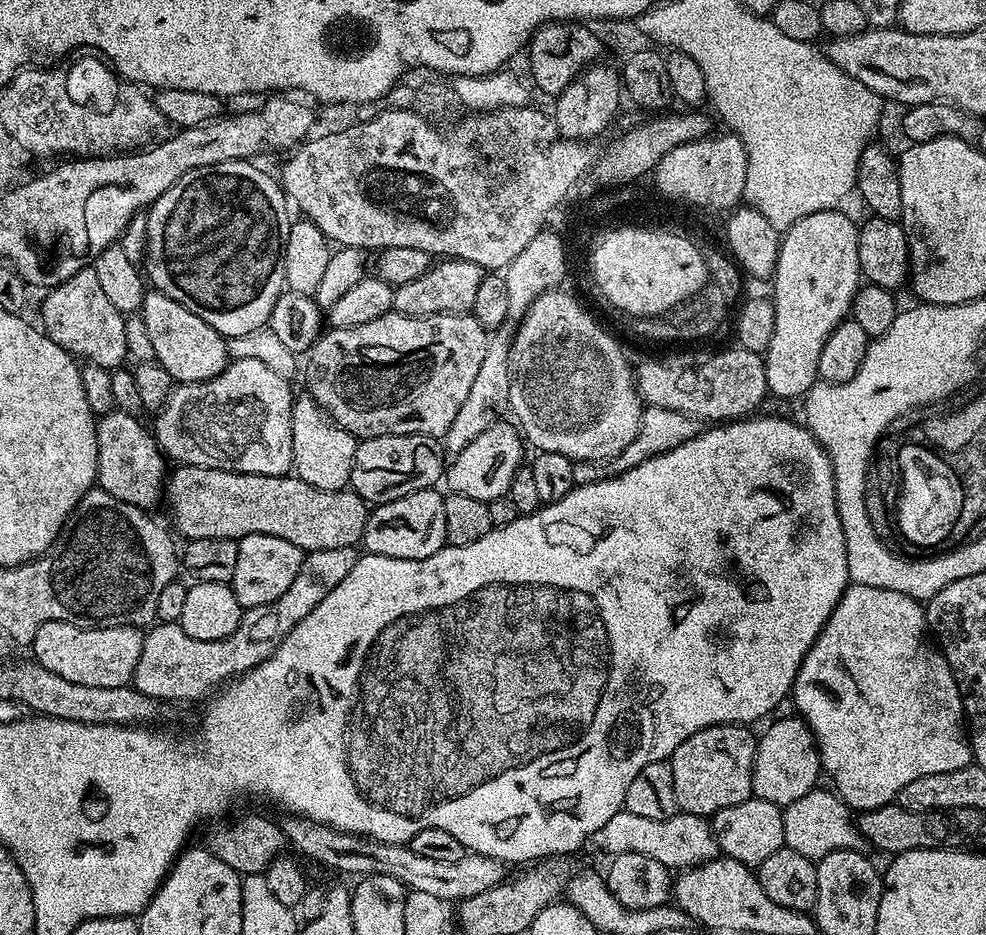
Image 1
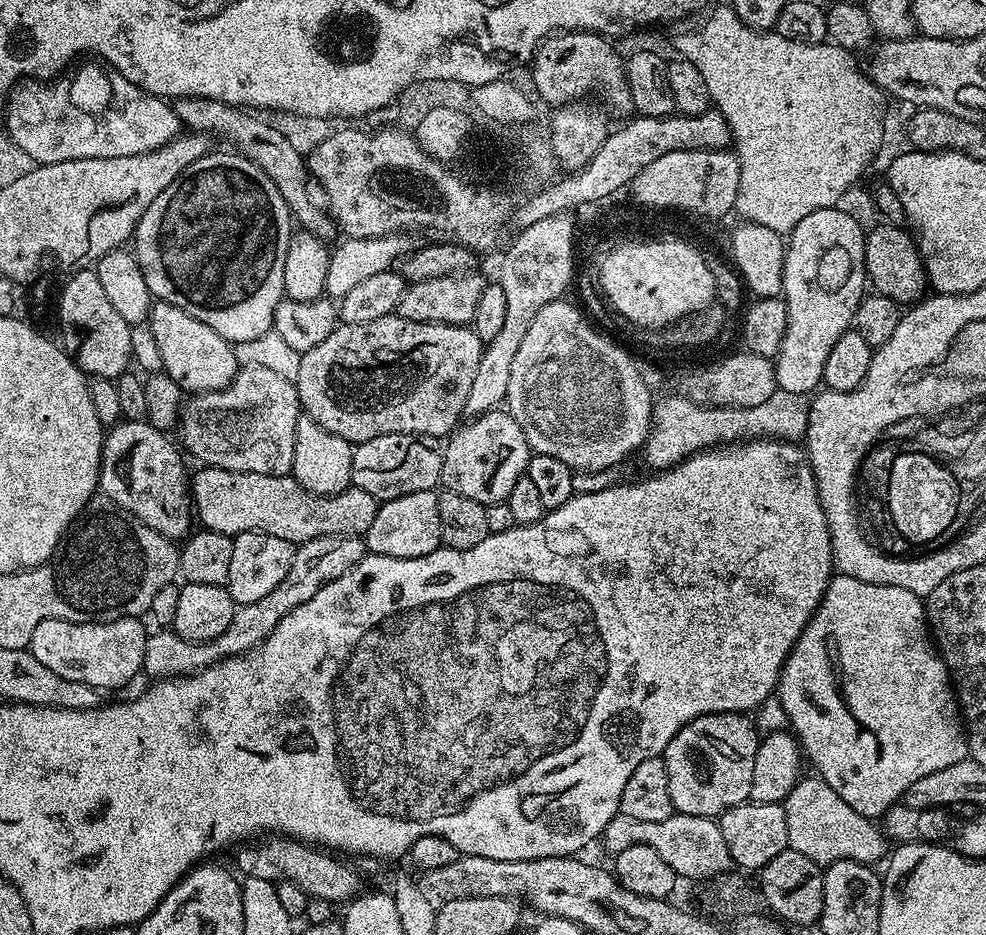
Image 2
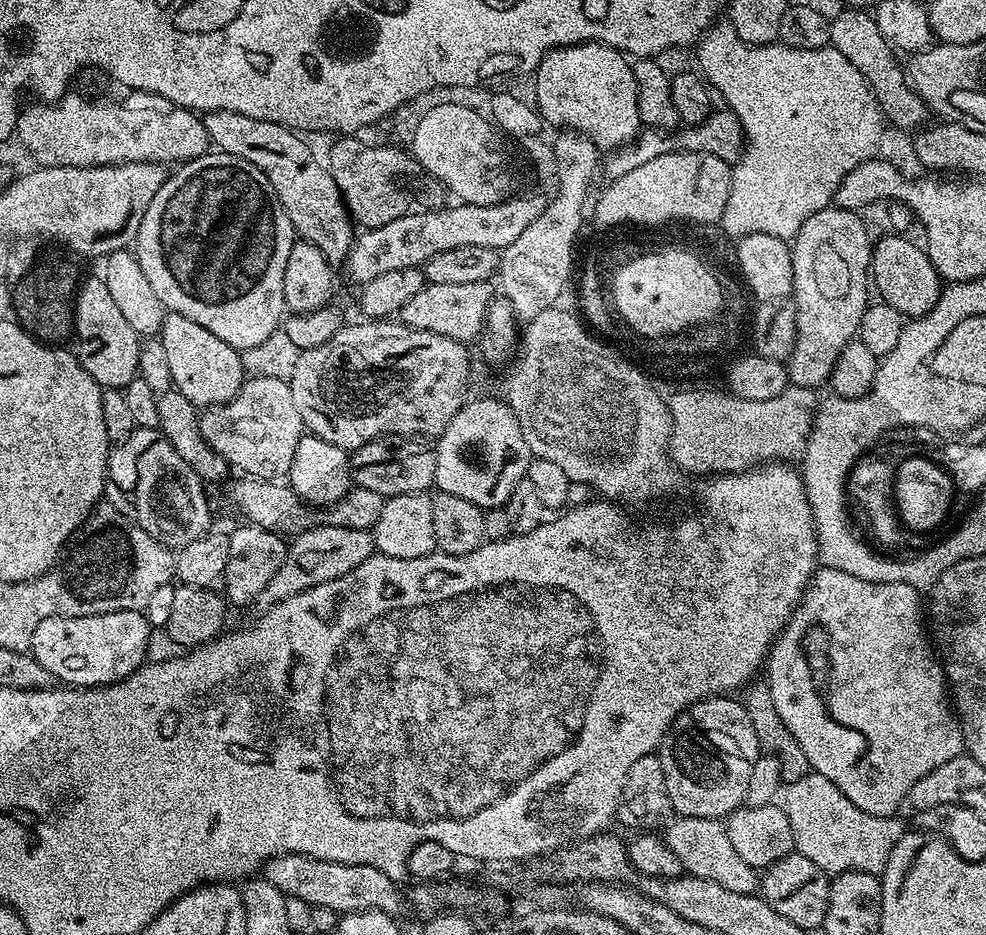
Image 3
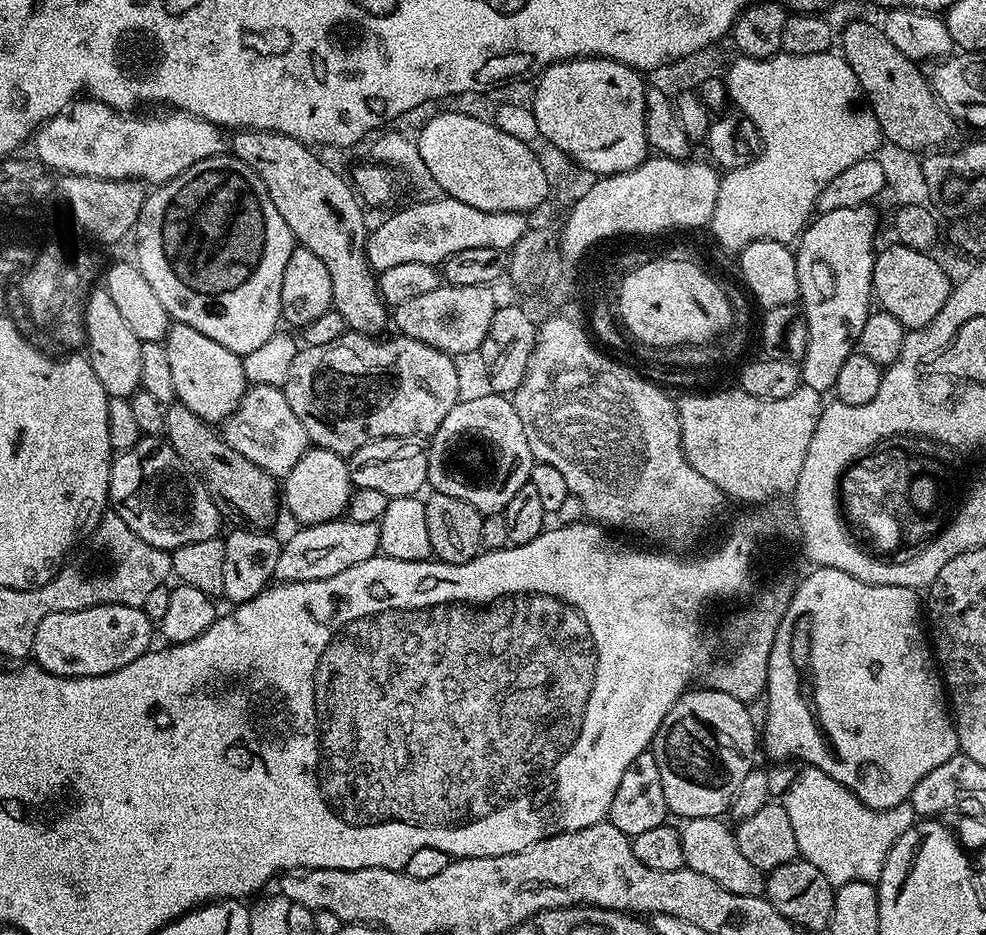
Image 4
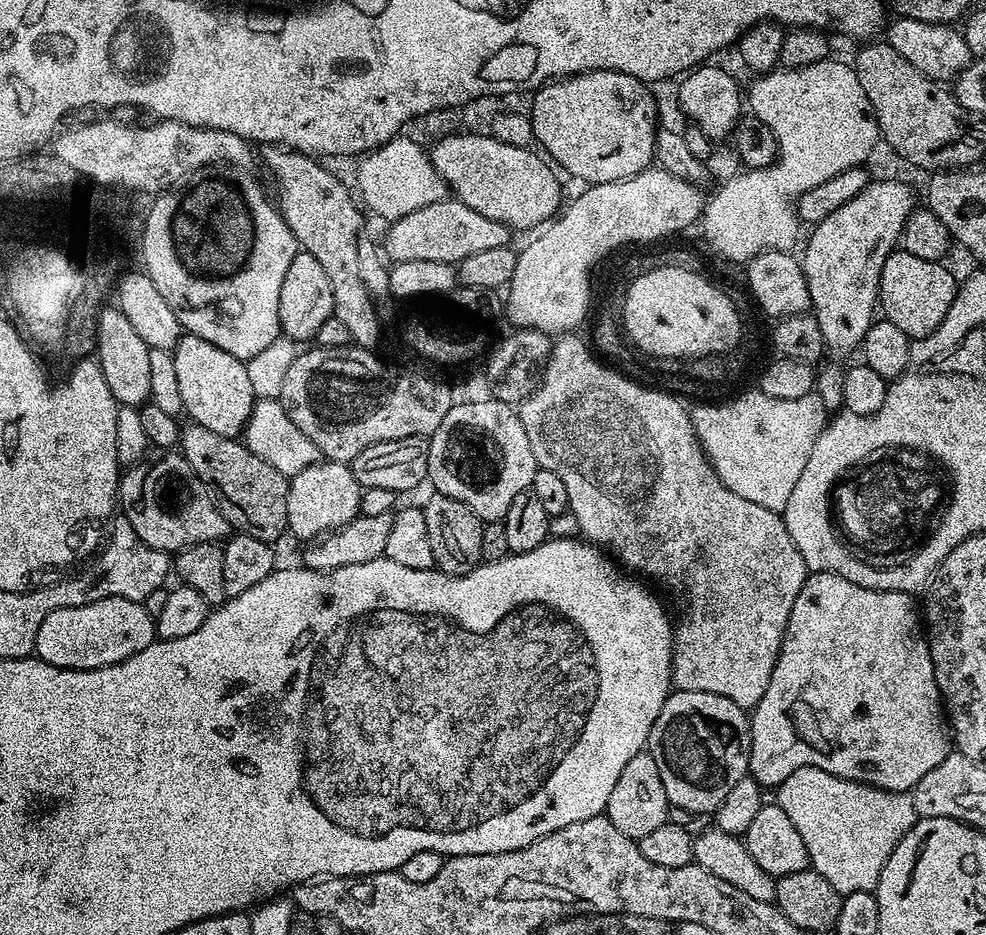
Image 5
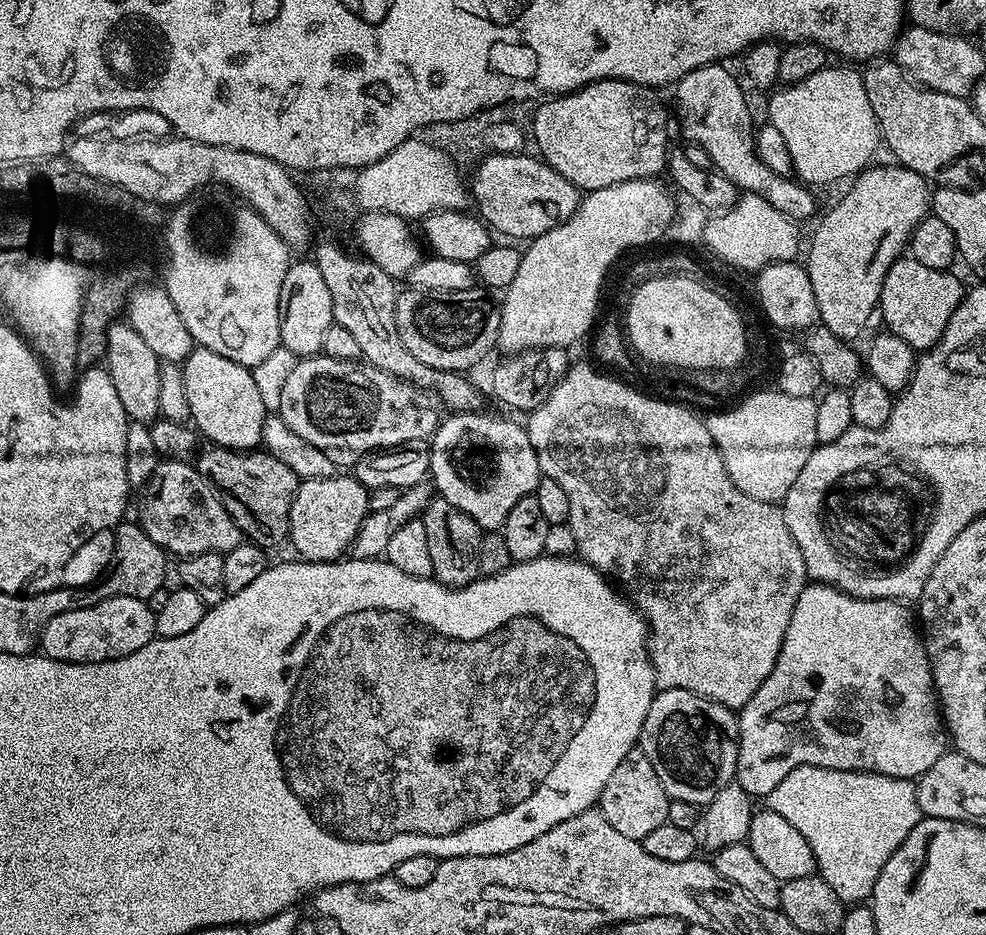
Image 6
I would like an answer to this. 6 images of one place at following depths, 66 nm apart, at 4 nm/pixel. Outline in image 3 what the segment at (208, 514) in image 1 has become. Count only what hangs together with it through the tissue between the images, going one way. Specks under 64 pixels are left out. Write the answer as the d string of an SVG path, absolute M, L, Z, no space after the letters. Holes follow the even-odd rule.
M244 476L231 481L232 489L228 492L228 500L236 507L236 512L249 524L256 524L271 532L281 534L299 534L308 528L316 528L319 524L342 526L350 530L371 530L382 514L382 506L386 497L374 490L351 487L338 502L324 507L307 504L298 494L294 494L287 482L279 479L261 480L255 476Z

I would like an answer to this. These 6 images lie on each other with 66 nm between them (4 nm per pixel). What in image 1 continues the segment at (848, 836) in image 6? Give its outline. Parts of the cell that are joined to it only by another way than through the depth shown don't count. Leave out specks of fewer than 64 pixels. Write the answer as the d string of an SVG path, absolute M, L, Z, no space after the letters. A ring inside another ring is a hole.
M817 786L798 802L790 802L784 809L784 843L798 850L806 858L819 862L826 854L843 848L859 849L862 837L853 813L835 791L823 792Z

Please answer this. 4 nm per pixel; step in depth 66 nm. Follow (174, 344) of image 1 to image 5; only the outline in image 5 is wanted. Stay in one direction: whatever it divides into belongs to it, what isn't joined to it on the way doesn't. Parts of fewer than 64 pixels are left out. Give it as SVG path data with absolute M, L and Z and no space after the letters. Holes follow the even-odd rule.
M191 334L181 335L171 353L187 419L193 424L206 426L206 430L214 430L219 436L239 437L247 428L258 399L246 375L245 361Z

